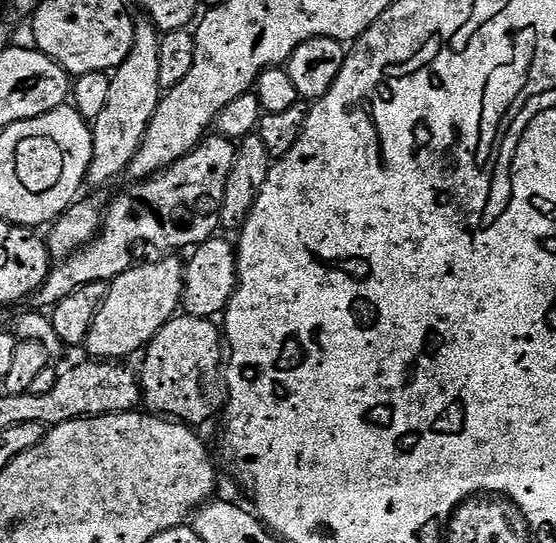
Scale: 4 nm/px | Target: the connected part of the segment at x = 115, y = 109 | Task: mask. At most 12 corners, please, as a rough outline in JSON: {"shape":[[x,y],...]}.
{"shape":[[135,20],[133,50],[93,122],[86,179],[126,173],[159,104],[161,33]]}

